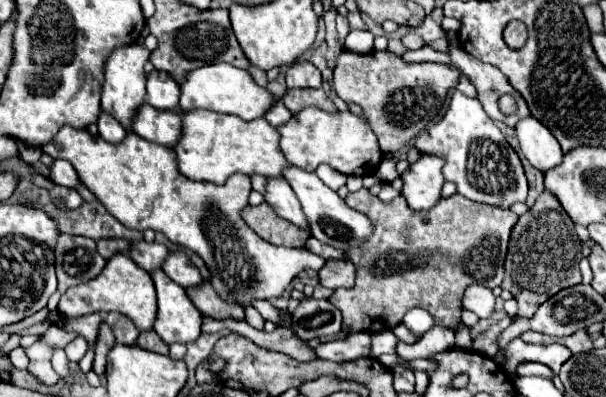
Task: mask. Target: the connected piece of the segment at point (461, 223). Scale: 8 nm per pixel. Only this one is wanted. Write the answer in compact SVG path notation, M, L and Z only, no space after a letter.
M366 187L348 193L346 205L366 213L376 223L376 229L364 247L348 253L356 265L355 285L349 289L338 288L329 298L344 317L344 333L394 329L414 307L430 311L450 327L460 321L462 295L468 285L480 283L494 289L504 279L508 237L518 219L508 209L488 207L456 193L440 199L428 211L412 211L404 205L402 197L392 203L382 203Z

